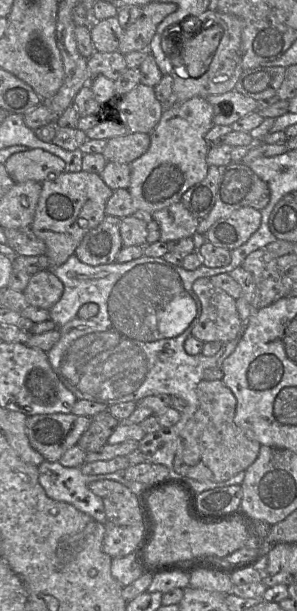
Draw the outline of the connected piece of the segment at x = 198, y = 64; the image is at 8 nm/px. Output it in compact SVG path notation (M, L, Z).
M220 24L204 28L201 32L192 36L184 34L182 42L183 65L192 78L198 78L208 70L220 40L223 28Z

